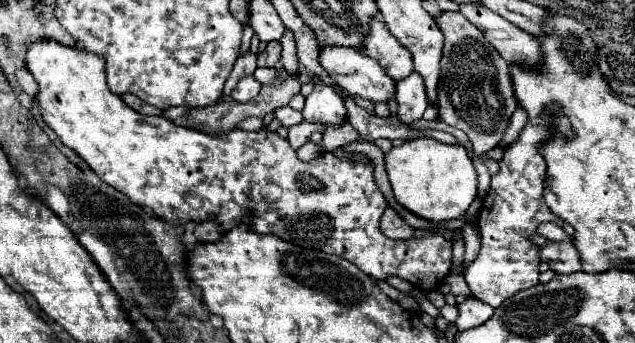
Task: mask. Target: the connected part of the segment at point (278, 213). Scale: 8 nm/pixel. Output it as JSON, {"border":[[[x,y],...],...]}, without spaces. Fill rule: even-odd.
{"border":[[[41,40],[41,42],[29,46],[29,50],[27,50],[27,70],[35,76],[35,80],[39,84],[37,102],[39,102],[39,108],[41,108],[41,116],[55,130],[57,138],[65,146],[69,146],[71,150],[75,150],[103,182],[107,182],[115,190],[123,192],[133,204],[143,206],[143,208],[151,208],[157,218],[163,218],[163,220],[167,220],[171,224],[179,224],[179,220],[183,220],[183,222],[191,222],[191,220],[193,222],[205,222],[205,220],[211,218],[213,222],[219,224],[221,232],[229,232],[233,226],[239,224],[239,218],[249,218],[251,216],[251,220],[249,220],[251,228],[255,232],[259,232],[259,234],[273,234],[273,236],[277,236],[281,240],[287,240],[287,242],[299,242],[297,246],[301,246],[301,248],[313,248],[313,250],[323,250],[325,254],[337,254],[339,258],[345,258],[345,260],[353,262],[359,270],[371,274],[375,280],[387,280],[389,276],[399,276],[399,278],[411,282],[413,286],[425,284],[425,290],[435,290],[439,286],[439,282],[443,282],[445,276],[449,274],[453,246],[443,236],[431,234],[422,238],[413,237],[408,240],[389,240],[389,238],[385,238],[381,234],[379,220],[381,220],[381,216],[383,216],[387,208],[387,200],[381,194],[381,190],[377,188],[377,184],[375,184],[373,164],[371,162],[353,162],[353,160],[345,160],[345,158],[339,158],[335,154],[329,154],[329,152],[323,152],[317,158],[313,158],[309,162],[303,162],[303,160],[295,158],[295,152],[293,152],[293,148],[289,148],[287,140],[279,138],[277,132],[269,132],[265,126],[261,130],[255,130],[255,132],[247,132],[247,130],[237,128],[237,130],[229,130],[229,132],[219,134],[219,136],[211,136],[211,134],[205,134],[205,132],[199,132],[199,130],[193,130],[193,128],[177,126],[177,124],[173,124],[171,120],[167,120],[163,116],[143,116],[143,114],[131,110],[117,94],[113,94],[107,88],[103,58],[99,58],[97,54],[87,54],[85,50],[61,46],[61,44],[53,42],[53,40]]]}

